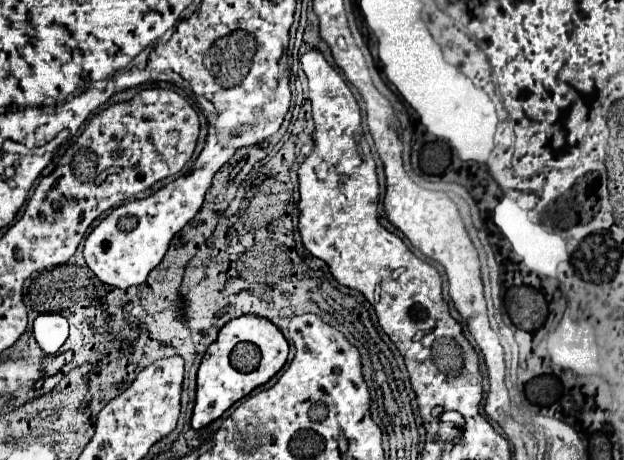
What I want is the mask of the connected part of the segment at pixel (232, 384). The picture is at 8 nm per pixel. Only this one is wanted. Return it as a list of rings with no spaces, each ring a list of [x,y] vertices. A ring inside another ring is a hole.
[[[254,314],[234,318],[220,332],[212,346],[206,350],[204,360],[198,368],[198,390],[196,406],[192,416],[192,428],[204,428],[212,420],[220,418],[236,400],[248,396],[254,388],[266,384],[286,362],[288,358],[288,340],[268,318]],[[240,372],[244,374],[240,374]]]

